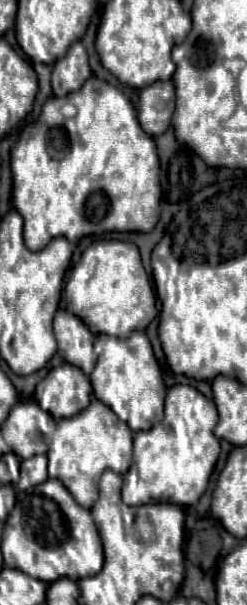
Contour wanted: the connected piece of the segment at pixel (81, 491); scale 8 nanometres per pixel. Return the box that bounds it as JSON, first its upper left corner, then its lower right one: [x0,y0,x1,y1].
[47,399,133,509]

